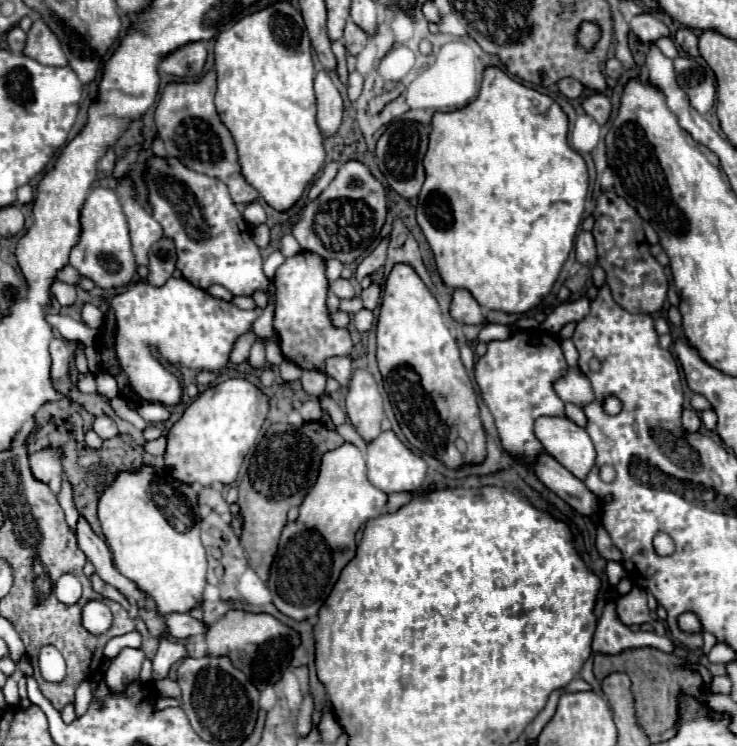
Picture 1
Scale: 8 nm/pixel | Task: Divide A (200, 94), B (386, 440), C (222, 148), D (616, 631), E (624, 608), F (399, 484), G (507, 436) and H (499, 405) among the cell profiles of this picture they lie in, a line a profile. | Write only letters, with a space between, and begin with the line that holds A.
A C
B F
D
E
G H

